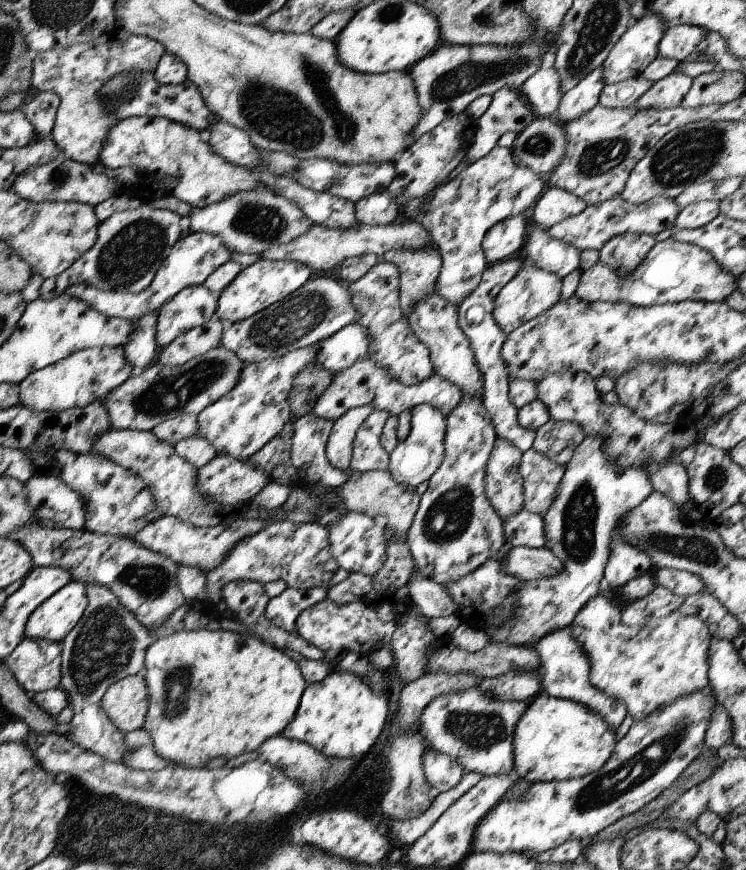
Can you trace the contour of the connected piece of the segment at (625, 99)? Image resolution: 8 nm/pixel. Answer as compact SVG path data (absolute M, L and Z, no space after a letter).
M636 77L606 85L600 93L599 103L613 109L632 107L653 84L645 78Z

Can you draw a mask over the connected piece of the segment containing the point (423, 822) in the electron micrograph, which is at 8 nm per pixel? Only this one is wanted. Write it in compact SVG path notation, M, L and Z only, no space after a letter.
M469 772L464 774L462 780L452 789L436 796L434 804L418 818L409 821L394 821L389 833L390 840L402 846L410 846L418 840L435 822L438 817L450 808L466 791L474 788L483 777L480 773Z

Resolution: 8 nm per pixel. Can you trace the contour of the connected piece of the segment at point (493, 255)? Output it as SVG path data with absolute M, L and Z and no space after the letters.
M522 215L508 217L488 229L481 244L487 264L523 253L527 242L526 229L526 220Z

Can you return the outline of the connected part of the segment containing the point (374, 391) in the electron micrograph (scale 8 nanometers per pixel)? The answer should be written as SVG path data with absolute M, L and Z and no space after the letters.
M360 359L348 368L344 367L333 373L330 386L317 398L313 404L312 414L324 420L338 420L348 410L362 406L372 405L375 410L389 412L398 416L404 410L411 410L415 406L428 403L434 406L447 417L463 399L463 392L459 386L444 380L436 374L415 385L404 386L400 381L392 379L383 368L376 366L374 361Z

